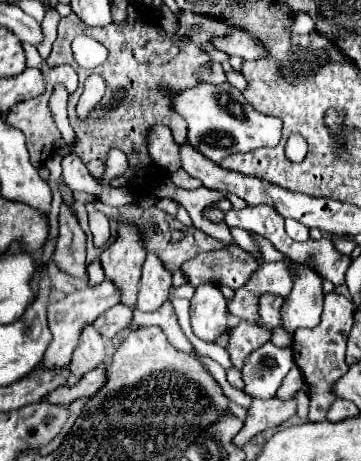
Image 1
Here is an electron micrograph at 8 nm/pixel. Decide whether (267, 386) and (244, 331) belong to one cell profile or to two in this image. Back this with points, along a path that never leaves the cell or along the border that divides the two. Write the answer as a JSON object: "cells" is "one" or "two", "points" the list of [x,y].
{"cells":"two","points":[[241,370],[244,364],[244,359],[250,353],[252,353],[254,349],[260,348],[262,345],[264,345],[264,343],[270,341]]}

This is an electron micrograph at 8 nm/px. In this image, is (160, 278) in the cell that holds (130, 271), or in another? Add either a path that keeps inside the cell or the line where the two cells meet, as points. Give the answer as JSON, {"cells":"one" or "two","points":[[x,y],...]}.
{"cells":"two","points":[[135,308],[141,279],[141,270],[144,261],[146,260],[147,254]]}

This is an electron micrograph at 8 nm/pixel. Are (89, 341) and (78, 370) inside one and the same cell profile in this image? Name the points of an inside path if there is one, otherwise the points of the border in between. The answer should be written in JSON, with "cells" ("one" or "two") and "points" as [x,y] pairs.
{"cells":"one","points":[[79,356]]}

